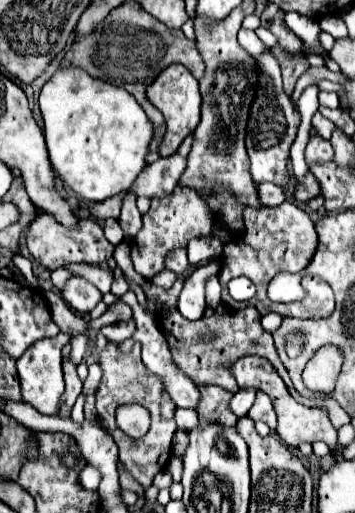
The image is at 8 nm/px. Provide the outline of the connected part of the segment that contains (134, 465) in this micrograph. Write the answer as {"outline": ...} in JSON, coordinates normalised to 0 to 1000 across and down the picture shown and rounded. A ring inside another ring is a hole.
{"outline":[[[304,669],[299,682],[282,692],[282,715],[293,723],[282,754],[270,762],[270,797],[276,797],[276,813],[287,821],[287,828],[304,836],[304,844],[327,856],[332,875],[338,875],[338,903],[344,910],[406,949],[417,953],[428,945],[428,934],[439,922],[451,922],[468,903],[473,903],[473,887],[479,887],[479,864],[485,864],[485,848],[496,840],[496,821],[490,807],[496,789],[485,782],[485,774],[473,770],[473,762],[462,762],[462,743],[428,727],[397,702],[397,671],[383,669],[372,688],[349,694],[332,680],[335,673]],[[344,786],[389,786],[406,789],[423,809],[428,809],[428,828],[423,840],[389,860],[389,856],[366,856],[361,848],[349,848],[327,828],[321,828],[321,801],[332,789]]]}

